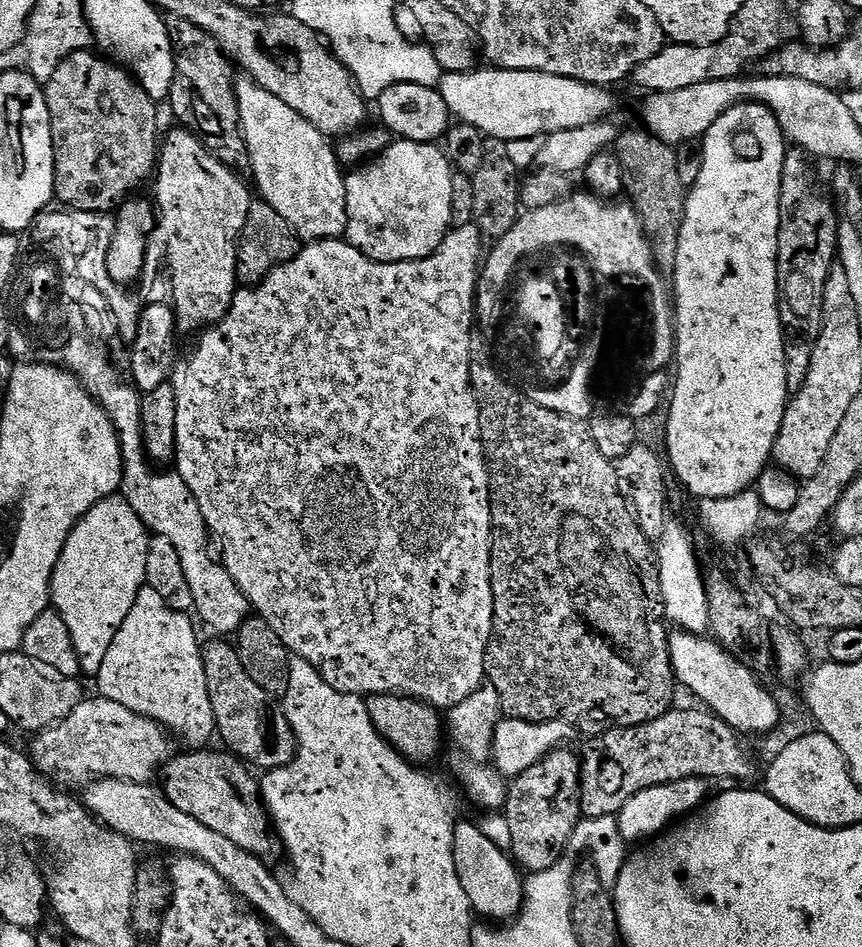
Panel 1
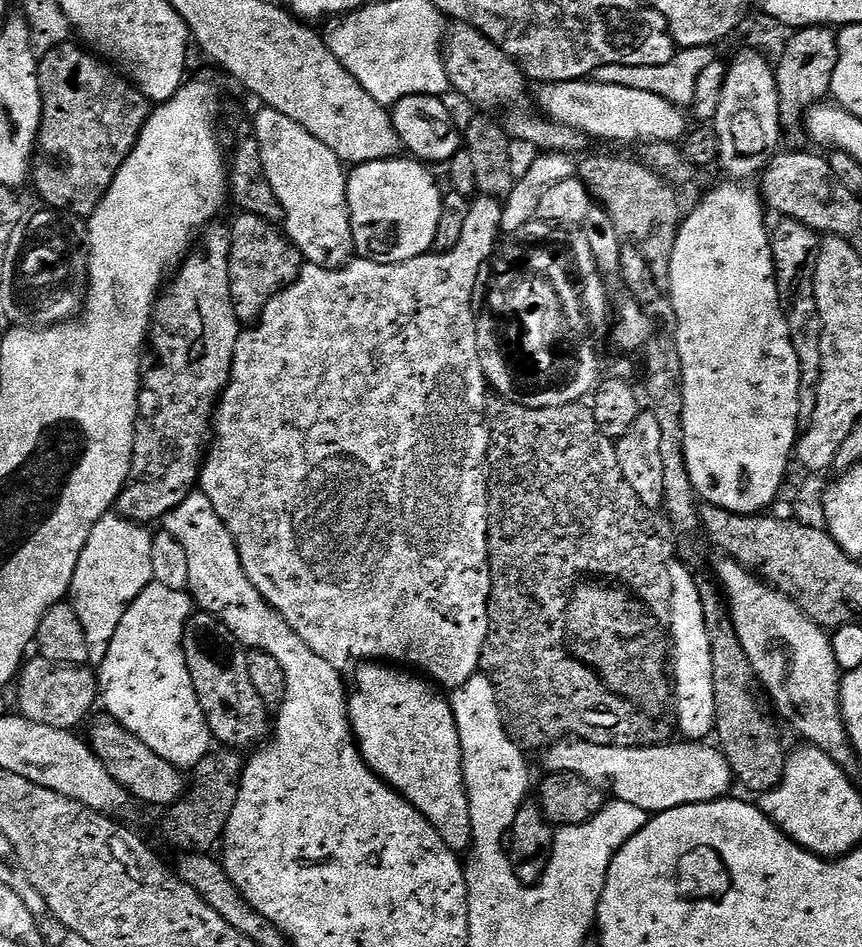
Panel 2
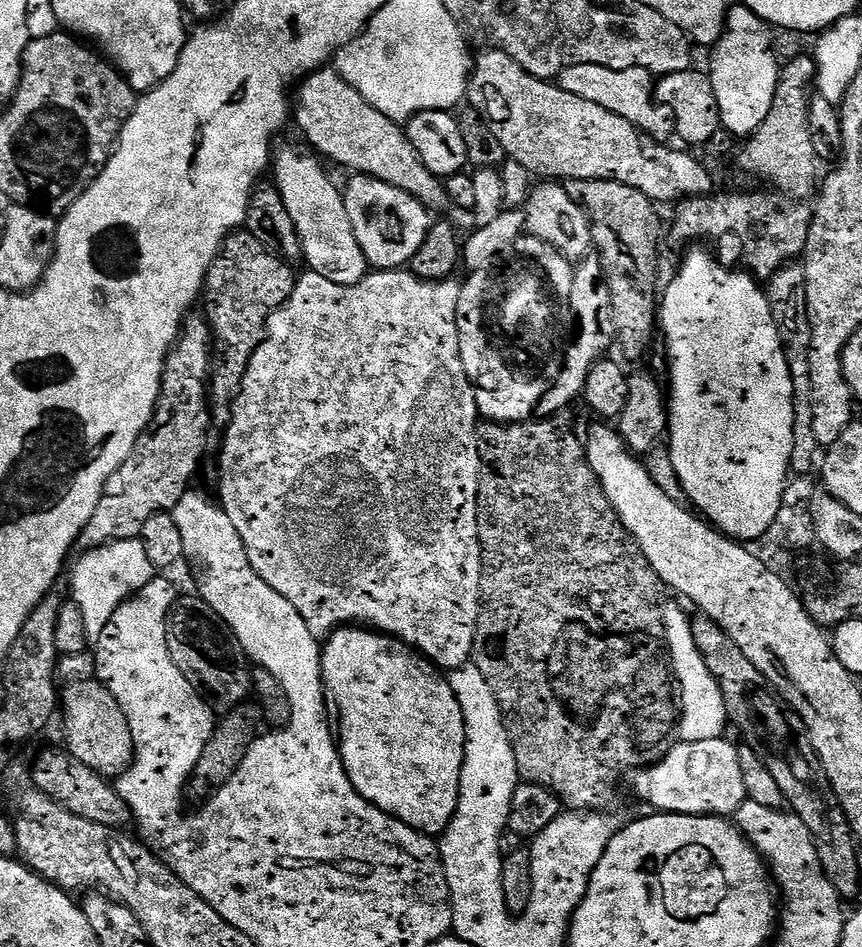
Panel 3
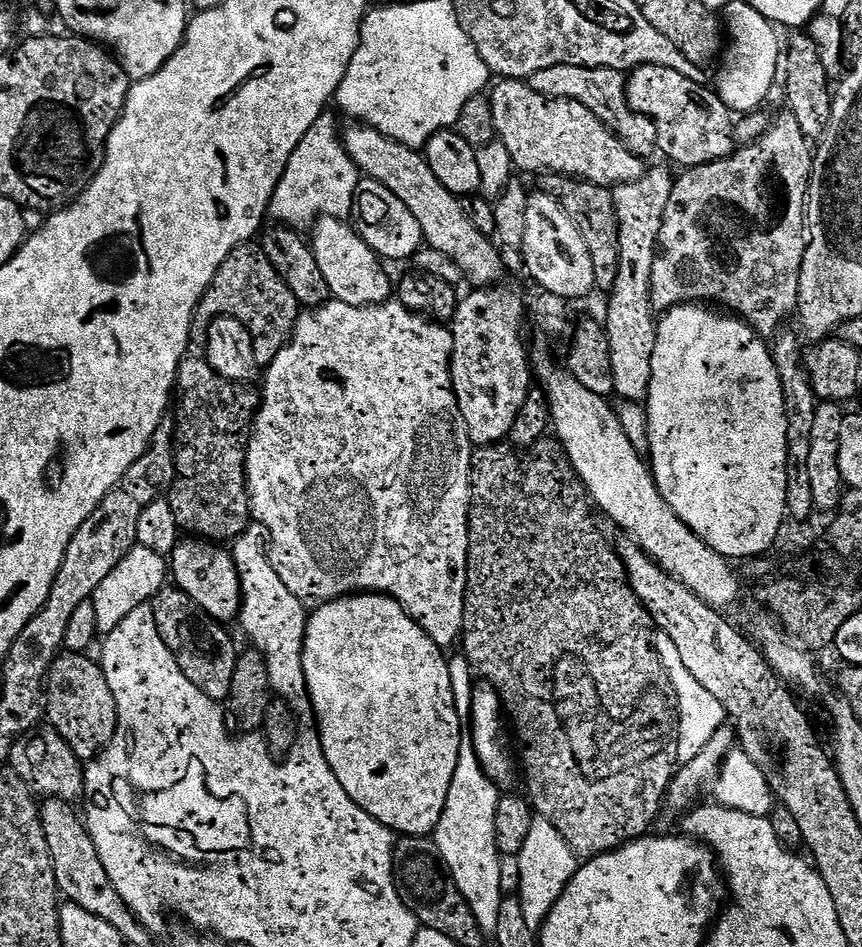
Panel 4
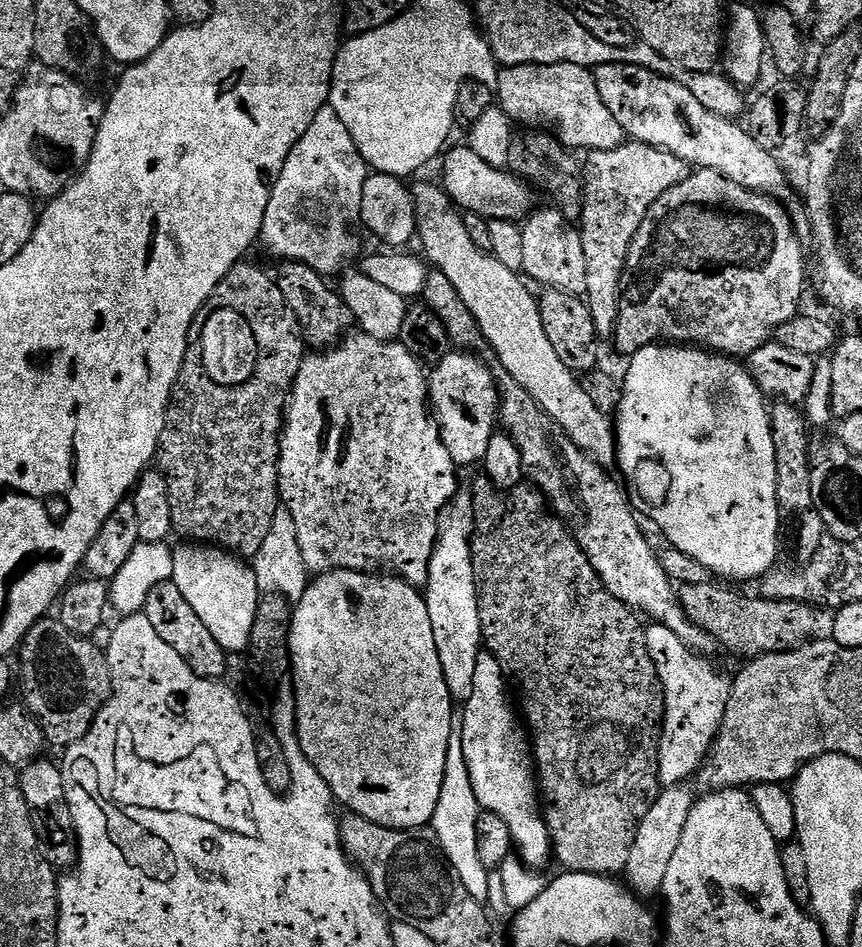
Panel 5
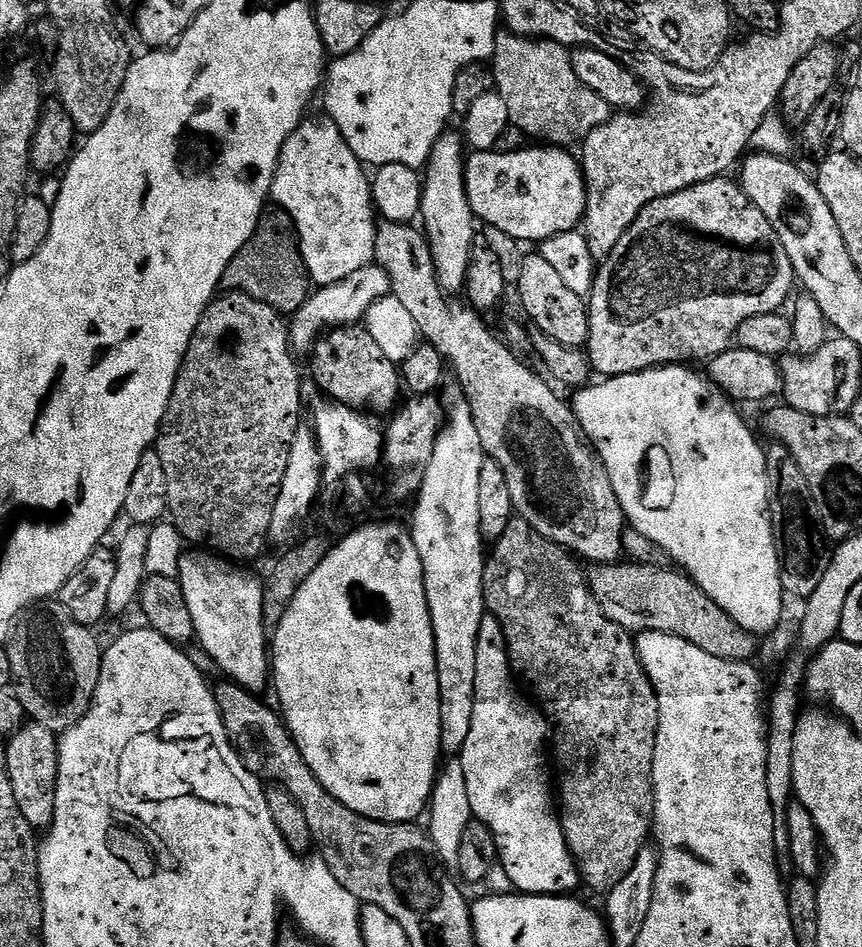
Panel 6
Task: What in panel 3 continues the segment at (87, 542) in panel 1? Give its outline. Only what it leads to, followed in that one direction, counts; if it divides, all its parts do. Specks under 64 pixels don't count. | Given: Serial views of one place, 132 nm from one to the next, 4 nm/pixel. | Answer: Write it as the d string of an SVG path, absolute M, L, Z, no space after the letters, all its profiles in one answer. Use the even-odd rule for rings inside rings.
M140 538L119 540L101 548L94 548L84 556L72 574L75 596L73 599L86 620L87 639L96 642L117 610L153 580L154 569L150 562L150 554L146 554L146 546Z

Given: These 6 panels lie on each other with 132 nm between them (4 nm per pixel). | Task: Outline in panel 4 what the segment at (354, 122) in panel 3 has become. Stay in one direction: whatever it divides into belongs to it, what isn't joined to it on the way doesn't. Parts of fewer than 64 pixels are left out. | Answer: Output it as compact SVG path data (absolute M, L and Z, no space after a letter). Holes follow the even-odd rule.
M359 122L351 126L353 128L345 127L342 132L346 154L350 154L367 179L386 186L394 198L406 202L406 210L410 210L418 226L422 226L424 244L458 263L464 269L464 279L469 285L493 286L501 283L506 276L501 249L489 237L474 230L470 218L466 218L462 210L460 197L446 190L446 186L434 178L434 170L430 170L423 151L394 142L389 136Z

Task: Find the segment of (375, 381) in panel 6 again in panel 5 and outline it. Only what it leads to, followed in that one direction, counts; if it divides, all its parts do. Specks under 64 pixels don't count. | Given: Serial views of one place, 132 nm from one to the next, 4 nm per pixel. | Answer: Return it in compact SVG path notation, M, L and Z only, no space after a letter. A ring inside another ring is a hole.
M284 260L281 268L274 272L278 290L282 290L282 298L286 298L286 306L296 312L296 321L300 327L305 345L312 350L324 350L340 343L342 337L353 327L352 311L344 297L335 287L327 284L321 273L315 272L297 260ZM348 328L348 329L347 329Z

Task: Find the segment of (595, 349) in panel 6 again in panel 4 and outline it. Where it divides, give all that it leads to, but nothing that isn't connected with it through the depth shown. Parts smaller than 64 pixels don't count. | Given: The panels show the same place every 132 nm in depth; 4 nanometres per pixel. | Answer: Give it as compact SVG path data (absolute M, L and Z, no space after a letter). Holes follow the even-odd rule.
M781 111L780 117L769 123L766 134L758 138L758 142L737 147L732 155L721 160L711 160L709 164L700 164L696 168L681 171L681 176L675 177L670 190L670 202L666 202L666 214L662 218L660 242L654 262L654 270L650 274L650 294L652 307L656 310L675 308L677 304L694 304L711 302L723 306L731 315L740 317L753 328L759 336L772 338L781 331L783 320L793 319L794 313L800 307L800 275L802 274L802 258L808 245L806 239L806 209L808 206L808 183L812 177L813 145L807 136L802 134L802 126L798 126L794 114Z

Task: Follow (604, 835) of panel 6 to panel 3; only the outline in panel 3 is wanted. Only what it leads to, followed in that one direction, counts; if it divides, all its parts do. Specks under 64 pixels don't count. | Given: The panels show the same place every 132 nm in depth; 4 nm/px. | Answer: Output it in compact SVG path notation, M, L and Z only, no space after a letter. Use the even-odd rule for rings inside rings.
M568 414L549 416L547 418L532 418L525 423L516 424L503 425L489 422L485 423L482 428L482 435L480 436L480 458L481 461L483 461L482 483L480 493L478 494L478 506L476 509L478 510L480 559L483 568L480 573L480 617L476 623L476 637L474 638L474 646L472 647L472 660L478 666L478 670L482 670L482 678L486 678L486 682L490 682L490 690L494 690L496 708L498 709L499 715L504 718L504 729L508 731L508 737L512 743L514 758L516 759L516 765L520 771L520 780L526 784L537 784L543 788L550 789L555 796L559 797L561 803L571 811L605 811L604 808L610 807L618 798L615 780L618 779L623 772L632 774L639 769L655 764L658 760L664 759L666 755L665 749L667 749L678 736L678 700L674 695L674 676L670 671L670 660L666 655L666 645L664 642L664 606L666 603L666 597L664 597L664 595L666 595L664 583L662 582L662 578L658 578L654 566L650 566L650 562L642 554L640 547L636 545L636 539L630 535L626 530L626 526L622 526L622 522L616 517L614 506L610 506L610 498L606 498L606 494L602 490L598 478L592 473L585 441L582 439L582 436L576 433L576 428L572 425L572 420L568 417Z

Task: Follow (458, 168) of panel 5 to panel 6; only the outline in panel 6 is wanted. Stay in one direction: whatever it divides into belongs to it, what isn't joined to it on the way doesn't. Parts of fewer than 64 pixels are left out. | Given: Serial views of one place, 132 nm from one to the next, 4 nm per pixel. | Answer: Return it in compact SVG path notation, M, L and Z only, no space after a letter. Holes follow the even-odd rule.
M525 146L519 152L473 151L464 165L466 194L477 221L484 226L498 227L519 242L543 242L554 234L573 231L583 221L586 210L584 169L581 168L579 159L560 146L532 147L536 148Z

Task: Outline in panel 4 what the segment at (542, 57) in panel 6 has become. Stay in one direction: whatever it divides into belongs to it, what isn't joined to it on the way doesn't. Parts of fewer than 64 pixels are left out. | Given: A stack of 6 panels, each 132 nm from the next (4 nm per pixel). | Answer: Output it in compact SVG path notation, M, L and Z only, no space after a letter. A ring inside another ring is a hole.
M550 66L550 70L538 70L526 83L538 94L552 96L556 100L577 100L602 121L634 155L641 158L657 155L656 143L660 135L656 124L646 114L638 114L628 105L625 73L613 68L583 68L582 66Z

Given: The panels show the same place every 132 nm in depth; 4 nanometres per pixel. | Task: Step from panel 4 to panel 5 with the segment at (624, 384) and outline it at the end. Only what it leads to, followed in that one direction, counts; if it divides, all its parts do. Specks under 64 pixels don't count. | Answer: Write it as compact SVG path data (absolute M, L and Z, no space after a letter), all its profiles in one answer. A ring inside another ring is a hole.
M635 142L619 144L614 150L588 152L586 158L588 161L585 159L582 164L584 169L584 209L578 221L582 251L586 254L586 286L588 287L586 303L594 318L597 337L605 338L604 336L611 337L616 331L624 267L634 234L638 234L638 226L642 226L650 206L654 206L654 202L658 202L658 198L662 198L662 194L666 194L666 190L678 186L689 176L690 165L666 150Z

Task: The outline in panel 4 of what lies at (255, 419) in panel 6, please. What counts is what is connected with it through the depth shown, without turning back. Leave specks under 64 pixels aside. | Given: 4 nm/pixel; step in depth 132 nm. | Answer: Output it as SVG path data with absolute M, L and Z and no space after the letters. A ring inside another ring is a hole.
M256 242L239 244L230 253L226 262L222 262L216 277L212 279L212 285L196 305L196 313L192 316L192 329L188 335L188 345L184 351L180 369L176 372L174 389L174 412L176 408L174 423L178 429L176 481L166 496L169 506L174 510L177 524L185 533L209 542L235 542L248 529L252 520L248 501L246 458L248 457L248 437L252 434L252 422L256 409L260 407L260 396L252 393L243 383L222 378L210 366L206 354L206 338L210 322L219 316L233 316L241 320L246 330L250 330L250 338L254 338L257 365L266 366L292 339L292 331L301 311L302 306L294 298L294 294L290 294L290 286L282 282L278 270L274 270L274 265L263 247Z

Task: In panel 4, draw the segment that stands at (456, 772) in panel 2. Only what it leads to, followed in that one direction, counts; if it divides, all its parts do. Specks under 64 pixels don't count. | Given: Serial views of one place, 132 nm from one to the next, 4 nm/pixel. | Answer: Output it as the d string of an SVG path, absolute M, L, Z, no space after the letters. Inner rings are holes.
M362 592L350 596L342 596L339 600L332 600L329 604L321 604L308 617L306 634L304 635L304 649L302 650L302 670L306 674L306 686L308 697L316 711L316 729L320 731L320 745L326 754L326 762L330 762L330 770L334 770L334 778L342 782L342 790L370 814L382 826L386 826L391 832L406 836L431 837L436 831L438 822L442 818L442 810L446 810L446 794L450 794L450 782L454 782L454 770L458 770L458 758L460 757L460 733L461 709L454 706L454 686L450 682L449 657L445 649L439 648L406 614L406 610L393 596L381 596L379 592Z

